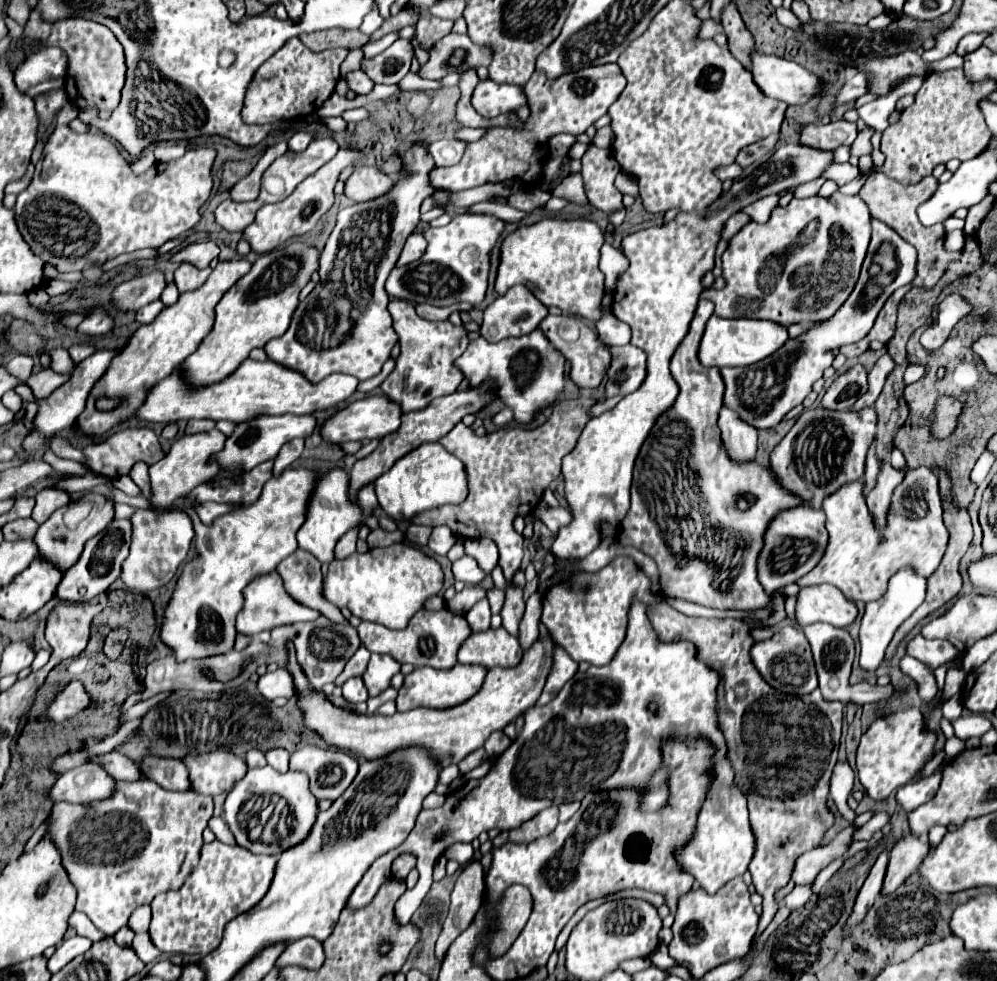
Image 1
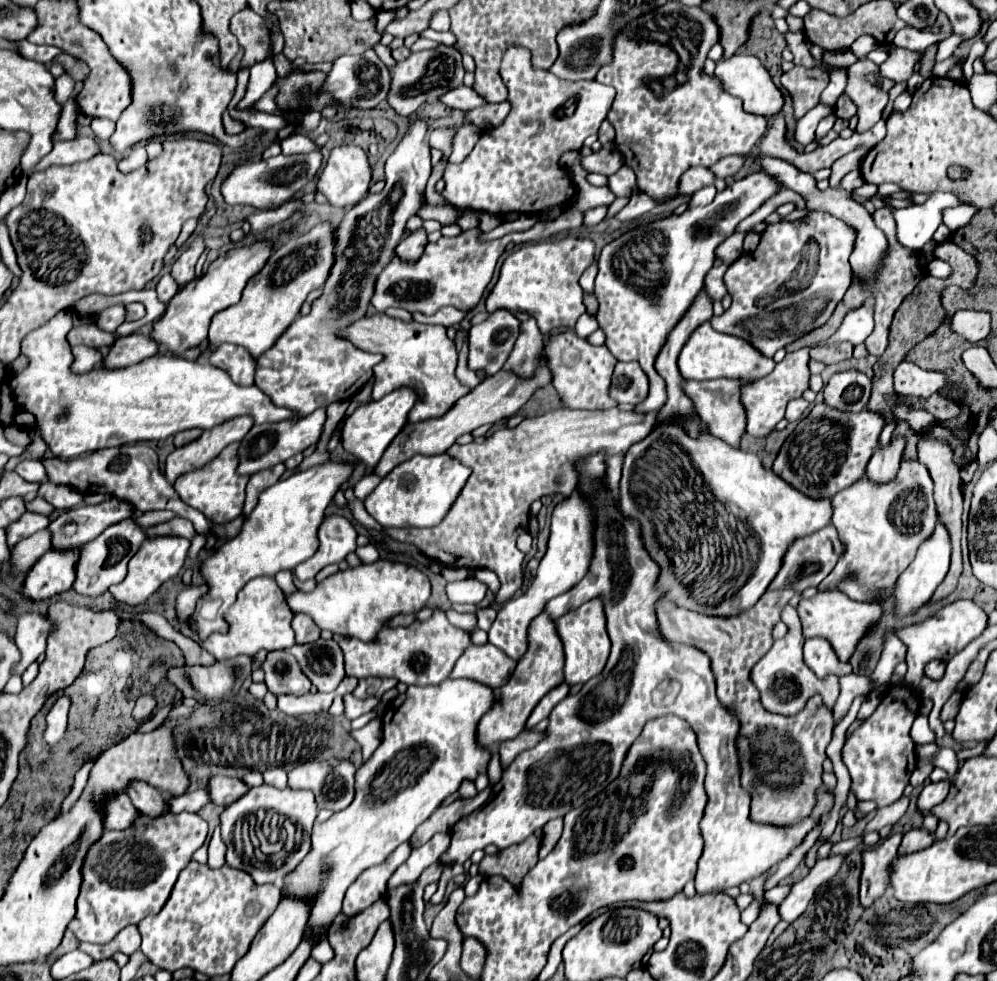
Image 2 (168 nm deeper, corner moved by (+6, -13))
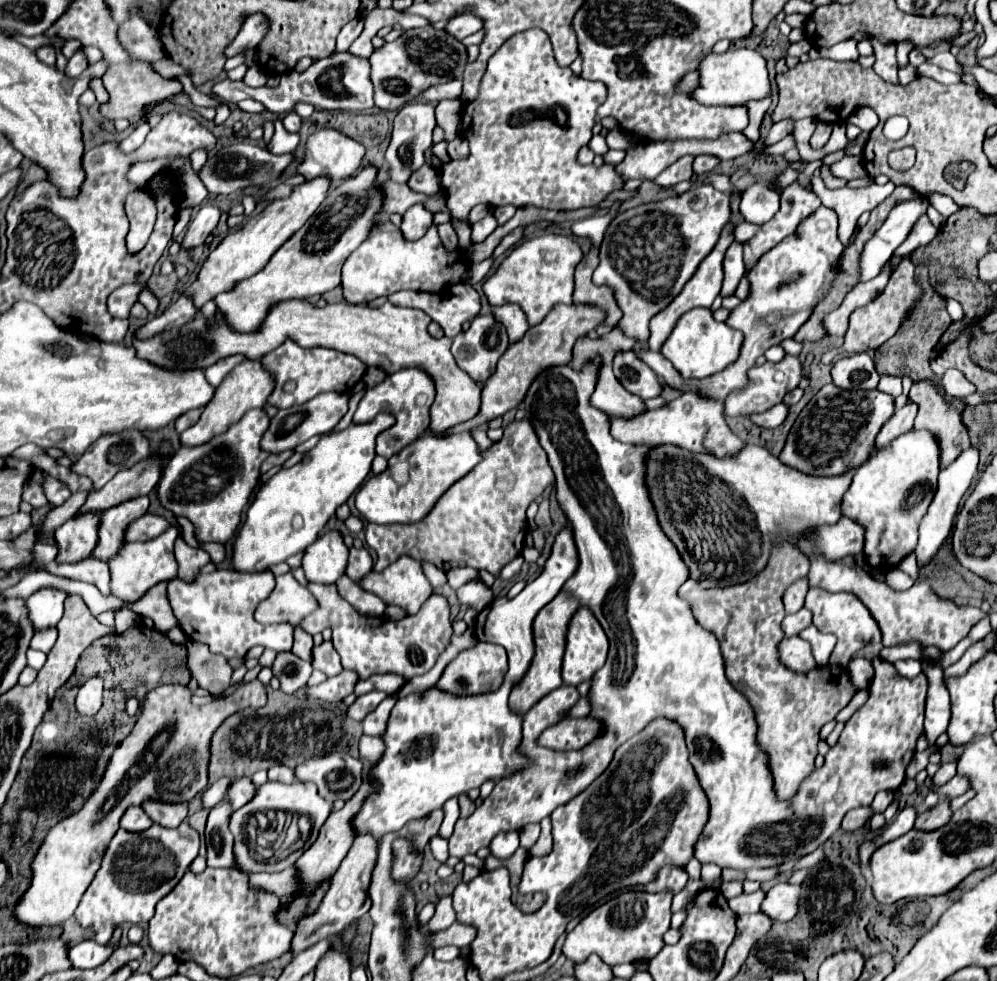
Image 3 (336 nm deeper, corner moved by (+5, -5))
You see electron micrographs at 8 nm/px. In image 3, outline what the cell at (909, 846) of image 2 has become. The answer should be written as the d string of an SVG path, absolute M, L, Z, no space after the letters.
M939 802L937 806L921 812L915 820L915 828L919 830L931 830L931 828L941 828L951 820L951 806L949 802Z

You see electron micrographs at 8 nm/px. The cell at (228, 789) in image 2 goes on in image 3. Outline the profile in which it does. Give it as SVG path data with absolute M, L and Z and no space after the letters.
M239 778L239 780L233 780L233 784L227 792L227 798L231 800L233 808L237 810L237 808L245 806L255 796L255 792L257 792L257 788L249 778Z

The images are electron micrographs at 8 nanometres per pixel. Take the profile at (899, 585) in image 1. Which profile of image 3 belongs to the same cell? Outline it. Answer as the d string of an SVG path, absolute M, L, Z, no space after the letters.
M971 444L947 468L941 470L941 474L939 474L939 488L937 488L937 492L933 496L933 502L931 502L925 518L919 524L919 544L915 548L919 564L925 564L929 558L933 558L937 554L937 550L941 548L941 544L945 542L945 538L949 536L951 526L953 526L953 518L955 518L957 508L959 508L959 502L965 496L965 492L969 490L973 476L977 474L977 466L979 466L979 446Z

